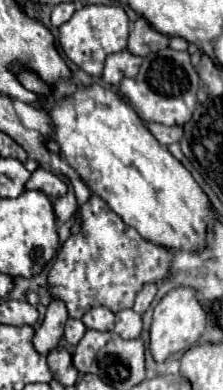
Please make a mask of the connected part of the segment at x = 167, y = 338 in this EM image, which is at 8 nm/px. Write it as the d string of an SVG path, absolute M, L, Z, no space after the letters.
M178 287L172 289L168 295L162 297L162 301L154 307L154 321L150 327L150 351L156 359L156 363L164 363L170 355L182 353L196 345L206 325L206 313L196 297L196 291L192 287Z

